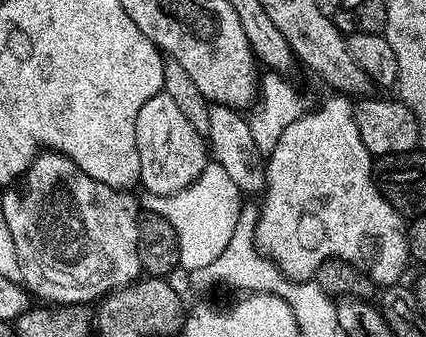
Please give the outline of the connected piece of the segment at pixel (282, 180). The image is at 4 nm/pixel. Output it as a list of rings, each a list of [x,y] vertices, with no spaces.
[[[338,92],[330,95],[316,110],[308,109],[289,124],[277,146],[265,162],[266,189],[259,219],[253,222],[255,245],[272,262],[276,262],[286,278],[295,282],[314,279],[317,268],[325,260],[340,258],[375,281],[380,287],[394,286],[407,270],[407,222],[381,196],[373,177],[373,156],[361,144],[357,132],[355,102]]]

